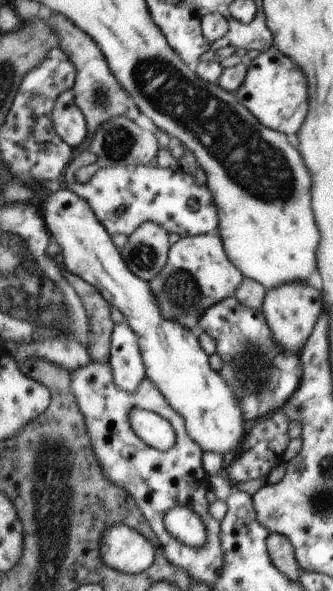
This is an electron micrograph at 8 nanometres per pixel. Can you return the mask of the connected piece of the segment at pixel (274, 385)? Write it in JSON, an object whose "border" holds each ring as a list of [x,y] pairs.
{"border":[[[226,298],[200,316],[198,332],[204,332],[214,340],[216,354],[222,356],[220,376],[228,380],[236,398],[240,398],[244,422],[258,420],[268,412],[282,410],[286,406],[292,392],[300,384],[302,370],[296,356],[280,356],[270,340],[270,332],[262,318],[262,312],[240,308],[234,298]]]}

